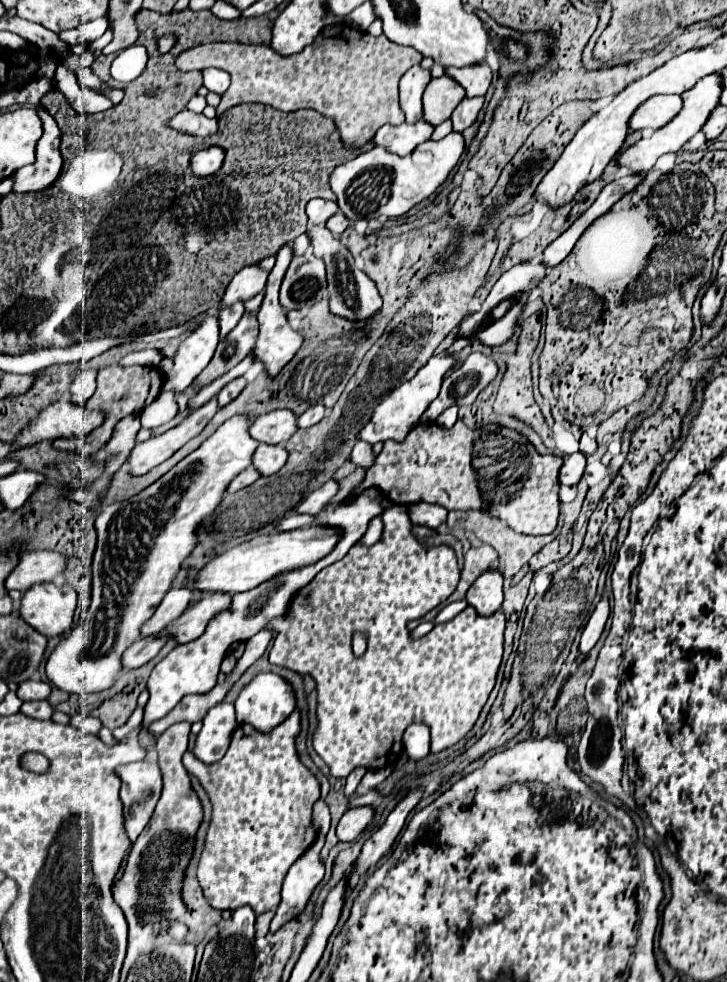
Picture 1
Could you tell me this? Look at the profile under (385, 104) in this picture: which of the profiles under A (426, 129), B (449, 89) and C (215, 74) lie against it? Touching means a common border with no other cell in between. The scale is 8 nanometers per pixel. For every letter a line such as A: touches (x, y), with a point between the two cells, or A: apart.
A: touches (383, 125)
B: apart
C: touches (223, 70)

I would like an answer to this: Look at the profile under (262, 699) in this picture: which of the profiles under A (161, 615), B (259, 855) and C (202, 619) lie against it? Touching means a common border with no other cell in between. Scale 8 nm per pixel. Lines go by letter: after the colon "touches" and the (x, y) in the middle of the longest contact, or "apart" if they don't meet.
A: apart
B: touches (269, 729)
C: apart

